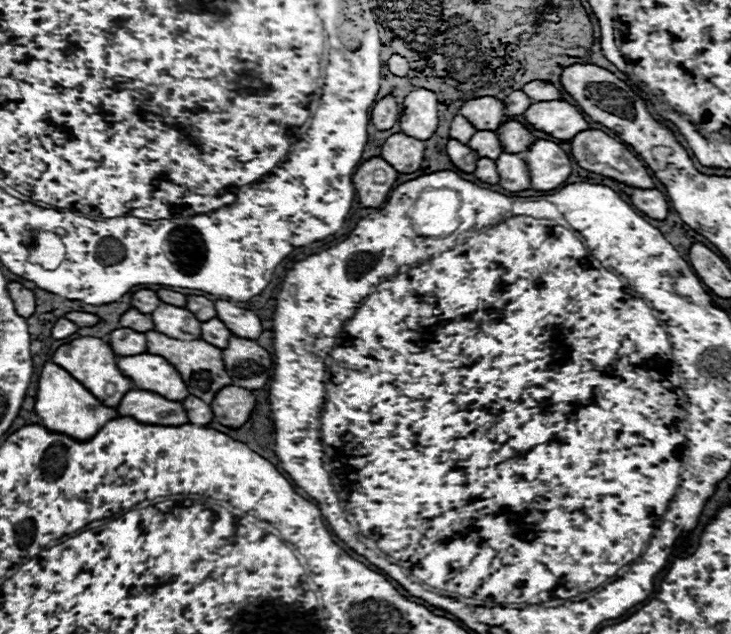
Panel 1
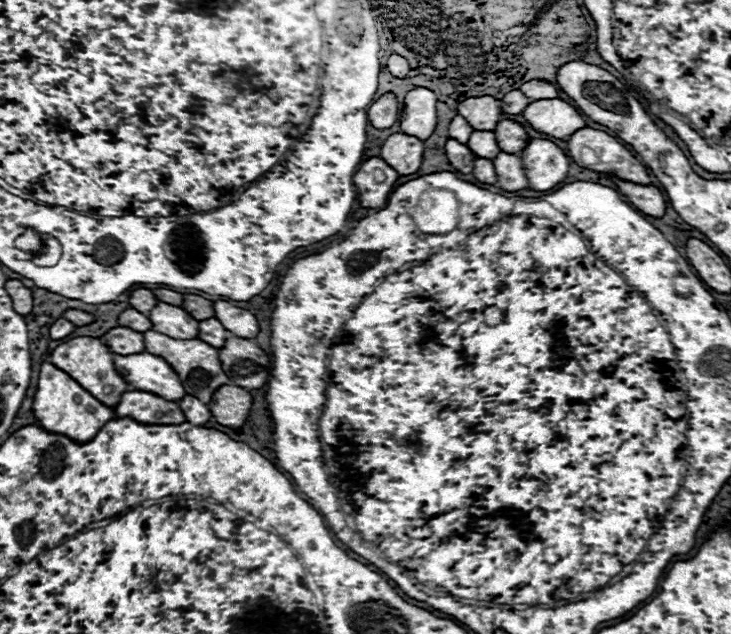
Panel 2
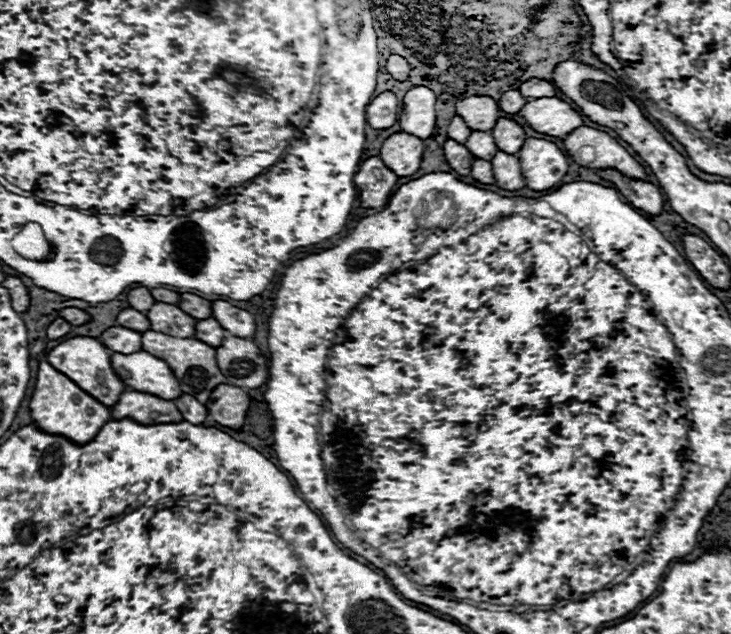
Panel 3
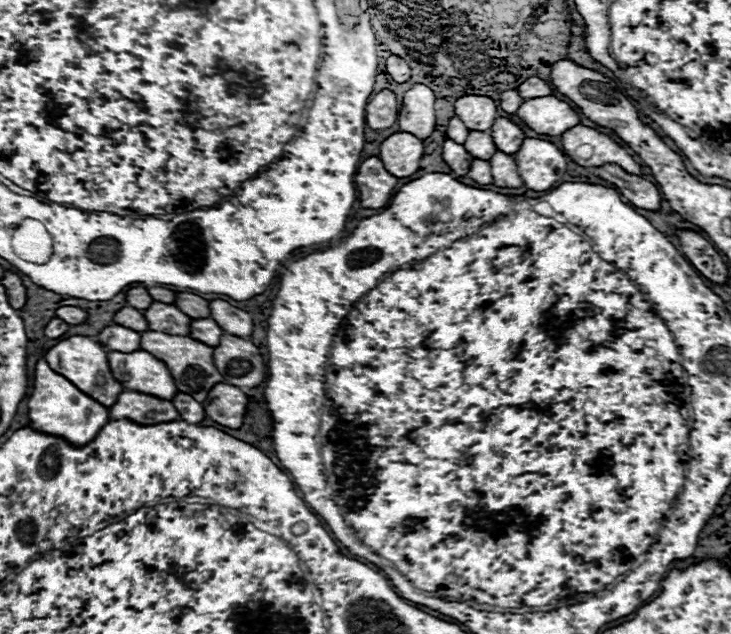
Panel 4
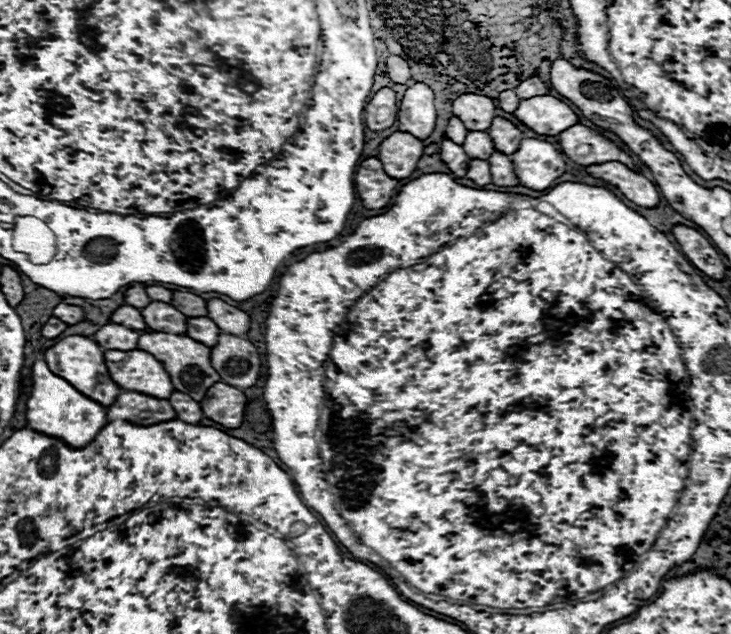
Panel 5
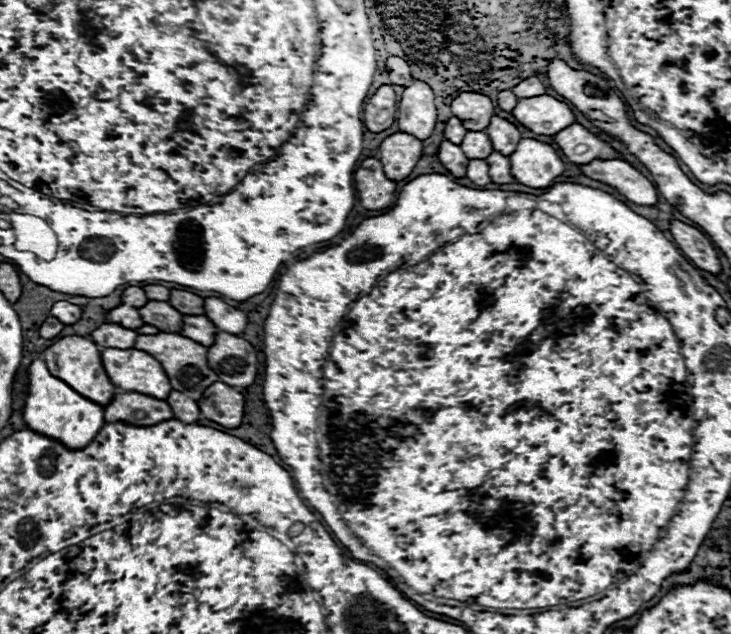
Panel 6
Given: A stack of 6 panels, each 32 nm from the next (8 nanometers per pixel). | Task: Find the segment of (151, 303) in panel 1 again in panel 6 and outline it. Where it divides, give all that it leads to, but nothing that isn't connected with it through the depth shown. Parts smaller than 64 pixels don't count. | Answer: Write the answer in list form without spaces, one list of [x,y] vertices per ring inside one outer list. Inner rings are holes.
[[[130,286],[122,292],[122,304],[134,306],[134,308],[142,308],[144,304],[148,304],[148,296],[140,286]]]

